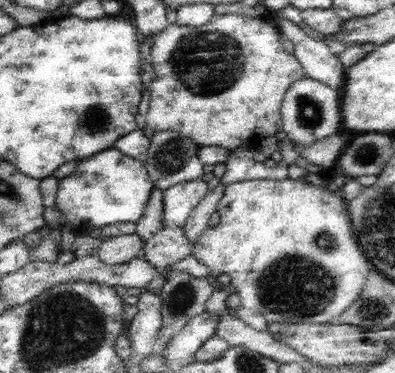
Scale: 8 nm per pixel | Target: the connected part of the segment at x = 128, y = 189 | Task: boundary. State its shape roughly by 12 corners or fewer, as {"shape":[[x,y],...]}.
{"shape":[[113,146],[59,180],[55,208],[80,234],[138,222],[145,162]]}

